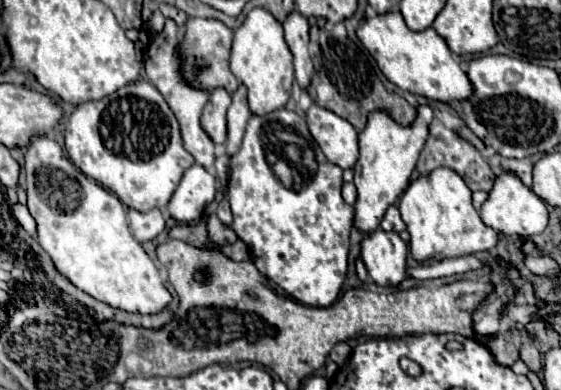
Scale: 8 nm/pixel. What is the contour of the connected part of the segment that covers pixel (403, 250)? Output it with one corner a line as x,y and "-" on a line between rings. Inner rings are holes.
381,228
369,232
361,240
361,258
369,276
381,284
399,284
405,280
407,244
397,232
385,232

